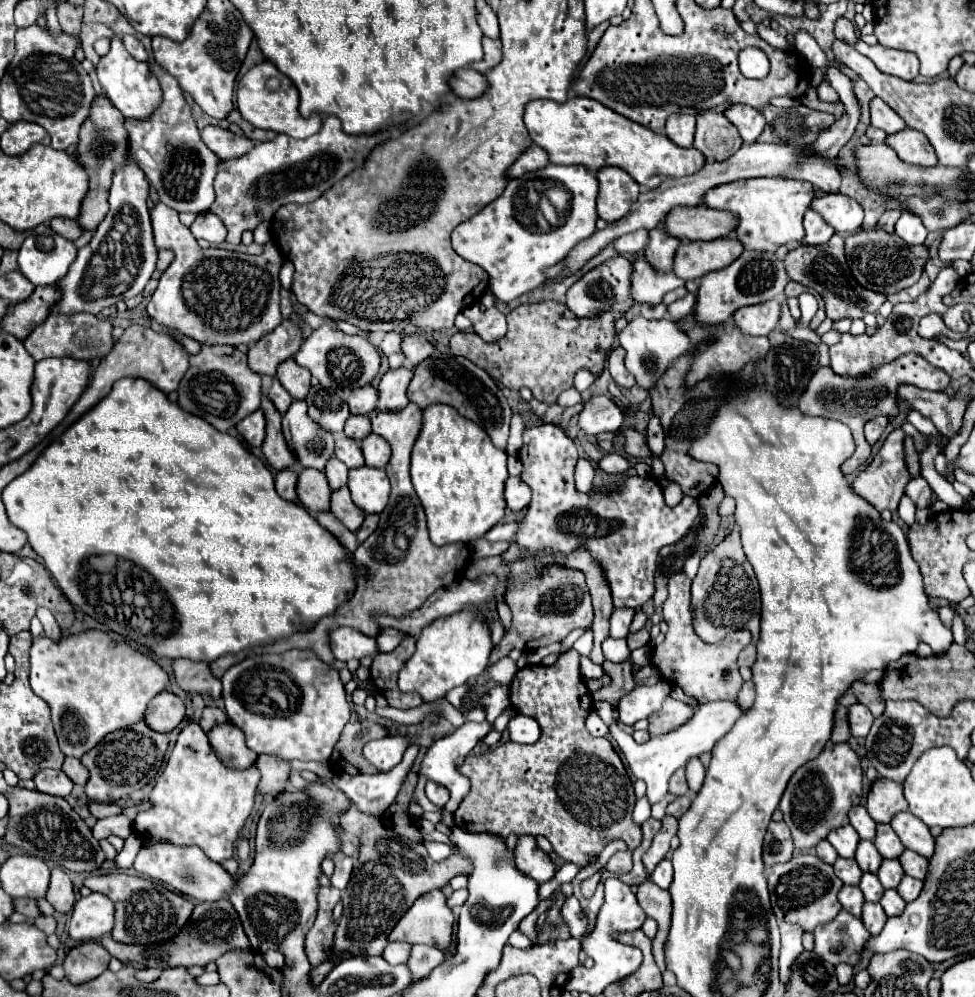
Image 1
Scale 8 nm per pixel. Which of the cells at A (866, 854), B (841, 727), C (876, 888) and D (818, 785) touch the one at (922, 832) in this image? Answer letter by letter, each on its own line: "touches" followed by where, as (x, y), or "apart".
A: apart
B: apart
C: apart
D: apart

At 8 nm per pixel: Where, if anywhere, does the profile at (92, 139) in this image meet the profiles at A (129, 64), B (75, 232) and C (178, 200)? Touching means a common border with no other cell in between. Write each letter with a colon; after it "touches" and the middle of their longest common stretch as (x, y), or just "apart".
A: touches (114, 106)
B: touches (80, 224)
C: touches (127, 138)

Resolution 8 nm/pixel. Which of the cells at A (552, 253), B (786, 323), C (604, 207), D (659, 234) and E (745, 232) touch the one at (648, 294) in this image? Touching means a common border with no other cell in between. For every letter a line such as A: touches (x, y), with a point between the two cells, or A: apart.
A: apart
B: apart
C: apart
D: touches (656, 268)
E: apart

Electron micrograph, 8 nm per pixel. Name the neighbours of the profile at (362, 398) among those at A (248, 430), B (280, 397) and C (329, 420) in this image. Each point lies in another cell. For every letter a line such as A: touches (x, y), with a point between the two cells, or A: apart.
A: apart
B: apart
C: touches (348, 405)

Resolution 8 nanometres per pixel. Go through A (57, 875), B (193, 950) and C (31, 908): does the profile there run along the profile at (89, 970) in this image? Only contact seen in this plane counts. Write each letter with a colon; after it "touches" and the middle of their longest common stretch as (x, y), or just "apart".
A: apart
B: touches (105, 949)
C: apart

